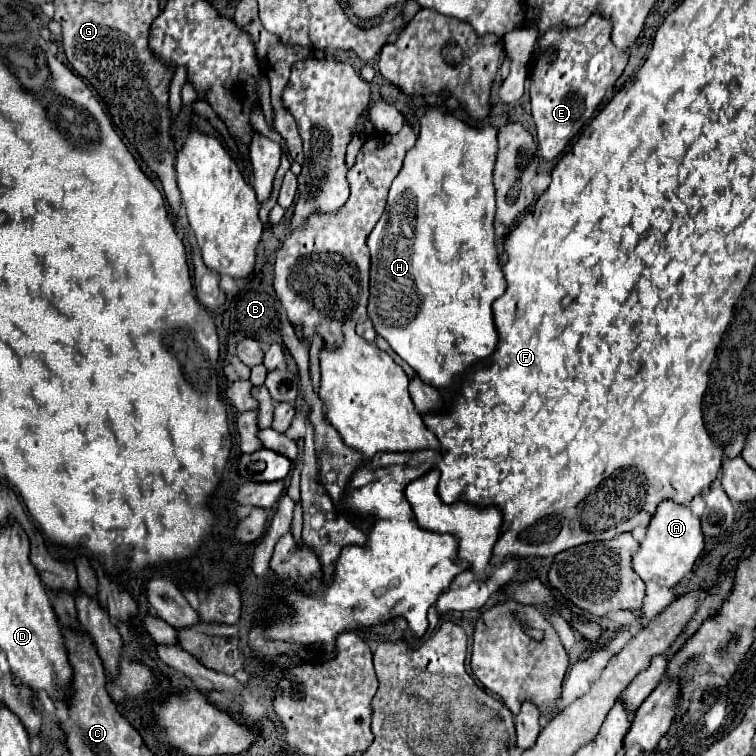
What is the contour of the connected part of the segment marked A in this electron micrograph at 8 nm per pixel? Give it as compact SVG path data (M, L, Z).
M663 501L647 527L647 537L641 541L639 551L633 555L633 569L643 581L655 581L661 587L673 589L693 571L697 559L703 553L703 547L705 539L699 517L695 517L685 505Z

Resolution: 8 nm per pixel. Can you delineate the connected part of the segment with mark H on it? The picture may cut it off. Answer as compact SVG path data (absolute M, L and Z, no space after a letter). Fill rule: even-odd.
M431 109L423 119L421 119L421 131L417 137L415 147L407 153L405 163L401 173L395 177L391 189L389 189L389 201L387 207L379 219L379 223L375 225L375 229L371 231L367 245L371 249L371 295L369 295L369 307L367 313L373 319L373 327L377 331L379 337L383 337L391 349L405 359L419 375L419 379L427 385L433 385L437 389L455 385L465 371L487 359L487 355L495 353L495 347L499 343L497 339L497 329L495 329L495 321L493 321L493 301L497 297L501 297L505 293L505 277L501 273L499 261L497 261L497 249L495 249L495 239L493 239L493 217L495 217L495 189L493 189L493 170L497 155L497 134L495 127L467 127L463 121L441 113L439 109Z

